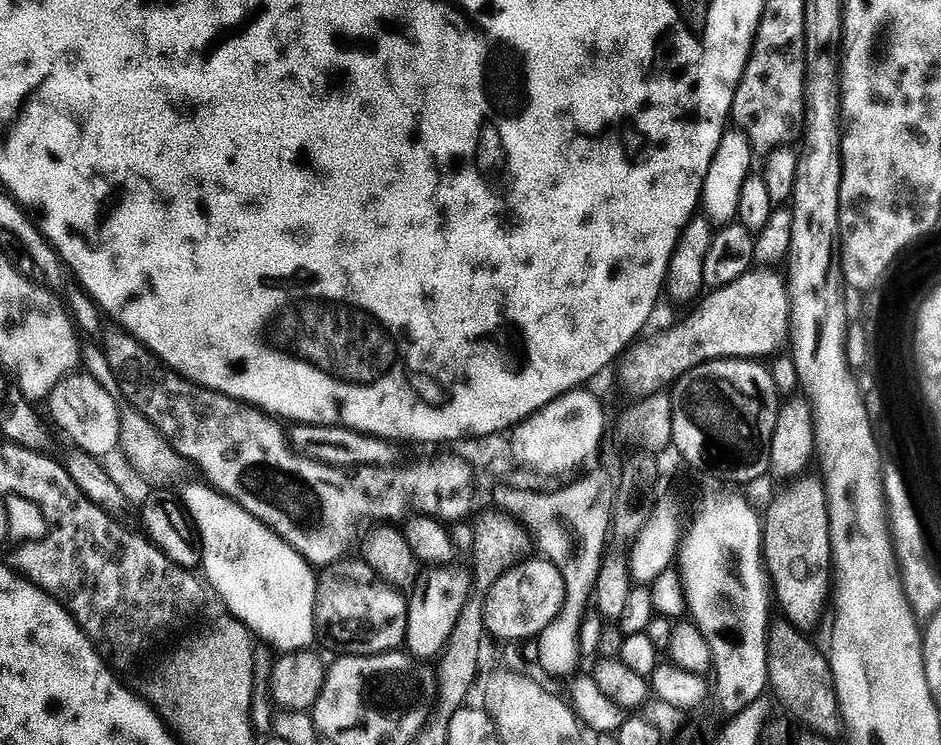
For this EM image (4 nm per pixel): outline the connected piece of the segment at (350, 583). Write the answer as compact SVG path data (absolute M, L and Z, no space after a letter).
M345 558L329 567L318 588L318 616L322 628L328 631L328 636L341 648L340 652L349 656L374 656L385 652L397 651L408 639L408 604L399 592L399 587L393 586L380 573L365 564L363 559Z

